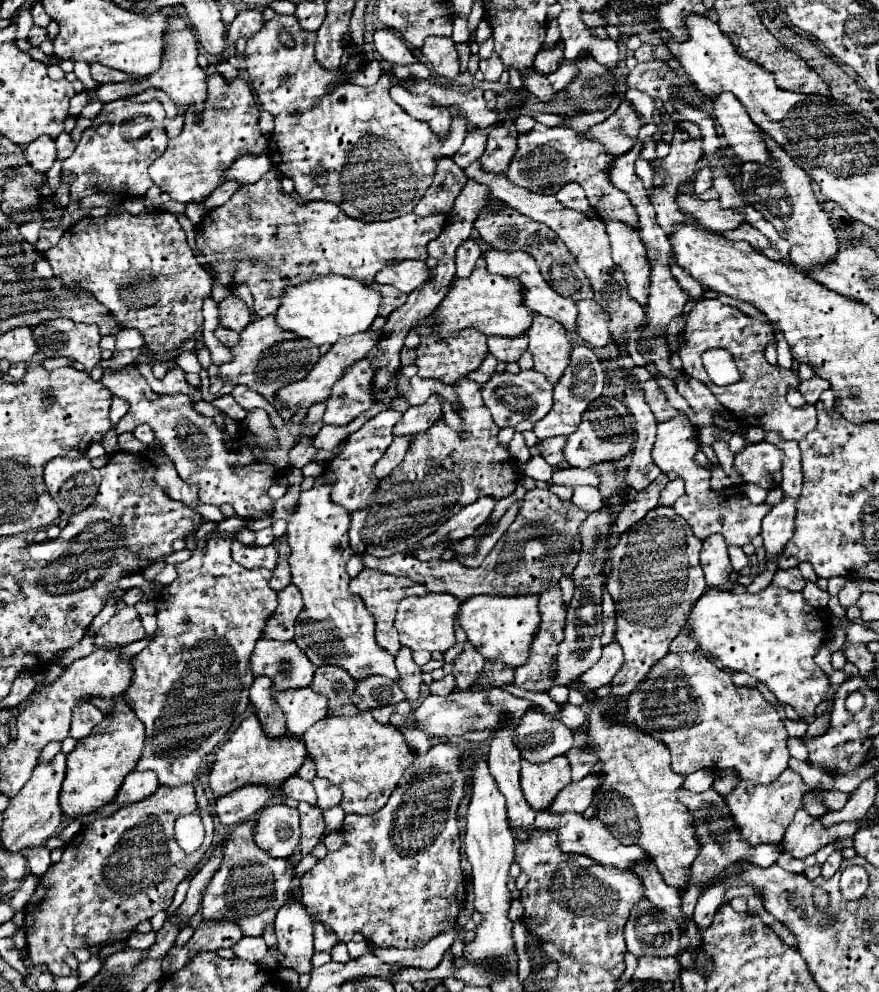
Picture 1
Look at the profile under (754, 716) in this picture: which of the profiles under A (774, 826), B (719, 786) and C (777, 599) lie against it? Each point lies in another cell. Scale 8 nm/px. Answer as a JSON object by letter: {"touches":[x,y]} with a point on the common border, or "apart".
{"A":{"touches":[761,783]},"B":{"touches":[730,769]},"C":{"touches":[719,665]}}

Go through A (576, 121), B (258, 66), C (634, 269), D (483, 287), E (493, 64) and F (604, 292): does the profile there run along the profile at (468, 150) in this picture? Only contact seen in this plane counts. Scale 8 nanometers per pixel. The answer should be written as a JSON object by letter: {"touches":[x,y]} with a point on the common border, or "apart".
{"A":"apart","B":{"touches":[462,143]},"C":"apart","D":"apart","E":"apart","F":{"touches":[471,163]}}

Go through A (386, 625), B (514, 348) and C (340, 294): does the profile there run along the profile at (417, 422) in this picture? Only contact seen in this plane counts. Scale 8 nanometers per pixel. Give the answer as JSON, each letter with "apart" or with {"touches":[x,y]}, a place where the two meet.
{"A":"apart","B":"apart","C":"apart"}

